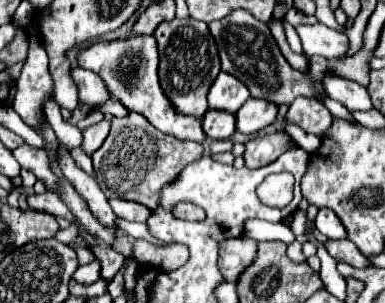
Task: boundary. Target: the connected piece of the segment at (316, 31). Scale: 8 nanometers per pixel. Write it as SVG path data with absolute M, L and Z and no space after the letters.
M300 24L296 32L302 40L304 54L308 56L322 56L322 58L344 58L350 50L348 36L340 30L332 30L324 24Z

